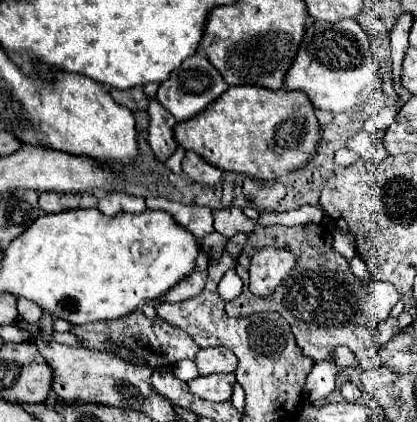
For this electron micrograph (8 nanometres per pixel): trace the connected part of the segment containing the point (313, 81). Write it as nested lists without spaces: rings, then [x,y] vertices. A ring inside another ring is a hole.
[[[354,19],[336,23],[314,21],[306,27],[296,59],[286,75],[286,89],[302,91],[322,111],[350,111],[380,89],[378,65],[370,53],[368,35]]]

